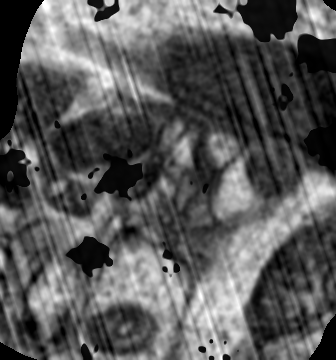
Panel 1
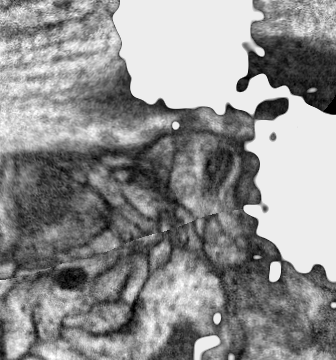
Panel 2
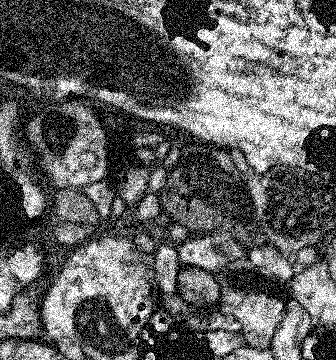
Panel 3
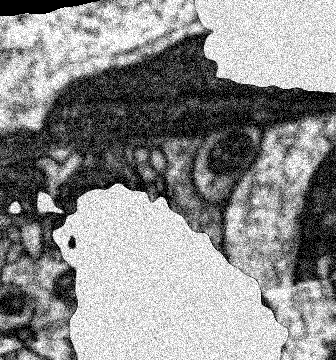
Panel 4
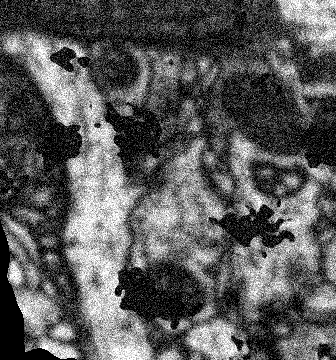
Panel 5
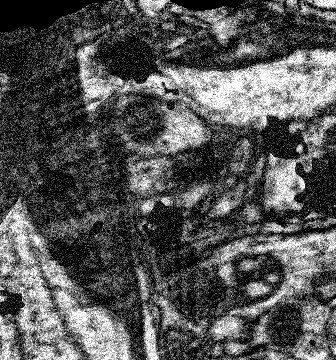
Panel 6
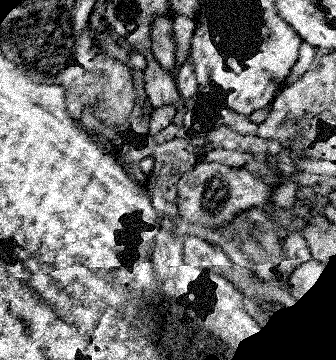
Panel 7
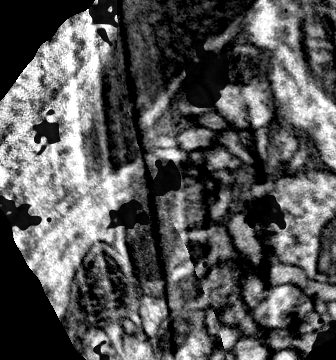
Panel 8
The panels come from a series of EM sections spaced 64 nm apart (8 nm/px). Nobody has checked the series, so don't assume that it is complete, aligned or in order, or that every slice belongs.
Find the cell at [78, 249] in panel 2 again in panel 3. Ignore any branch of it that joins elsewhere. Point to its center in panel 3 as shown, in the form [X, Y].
[178, 233]

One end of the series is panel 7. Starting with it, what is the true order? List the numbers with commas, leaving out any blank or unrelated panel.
7, 2, 3, 8, 1, 6, 5, 4

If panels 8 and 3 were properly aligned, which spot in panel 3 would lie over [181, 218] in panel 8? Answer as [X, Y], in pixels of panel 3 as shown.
[197, 213]

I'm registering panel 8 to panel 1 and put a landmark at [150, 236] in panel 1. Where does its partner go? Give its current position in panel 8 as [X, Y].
[262, 190]

